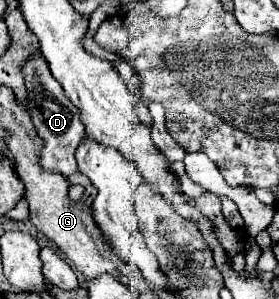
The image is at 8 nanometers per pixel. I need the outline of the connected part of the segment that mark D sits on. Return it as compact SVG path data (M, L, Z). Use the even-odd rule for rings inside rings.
M33 55L23 67L23 75L25 75L27 91L29 91L27 111L37 129L37 135L45 141L45 147L41 151L41 165L43 165L43 169L57 171L57 173L63 173L69 177L71 173L77 171L75 149L81 143L81 139L85 137L83 123L79 119L79 109L63 95L63 87L59 87L55 77L51 77L51 71L49 71L43 55Z

